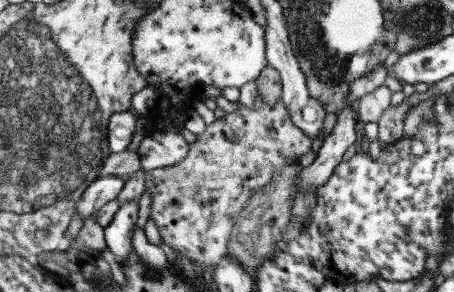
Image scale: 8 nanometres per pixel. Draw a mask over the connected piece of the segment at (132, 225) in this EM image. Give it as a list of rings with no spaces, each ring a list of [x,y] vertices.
[[[129,203],[116,214],[114,222],[106,228],[108,248],[115,255],[120,267],[124,267],[134,254],[134,234],[139,228],[141,206],[140,203]]]

